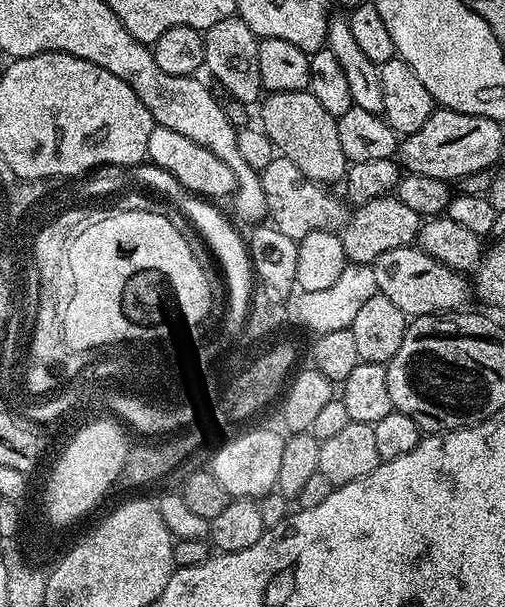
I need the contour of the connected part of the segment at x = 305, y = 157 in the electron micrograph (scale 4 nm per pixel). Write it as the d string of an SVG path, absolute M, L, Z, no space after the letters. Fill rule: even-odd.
M309 90L300 92L267 93L261 99L262 122L260 129L270 138L275 151L300 168L304 176L317 184L341 183L346 177L348 163L344 148L340 148L338 119L324 112Z

